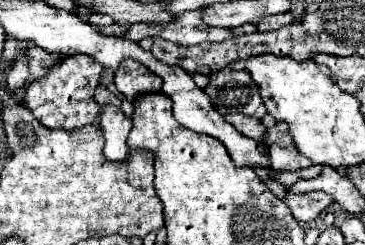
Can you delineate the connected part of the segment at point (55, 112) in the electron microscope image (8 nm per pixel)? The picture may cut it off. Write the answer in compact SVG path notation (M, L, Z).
M75 54L73 58L65 58L61 66L49 70L49 74L25 88L25 104L33 112L33 116L47 128L83 128L87 124L99 126L99 106L93 98L93 90L99 84L101 64L93 62L87 54Z

